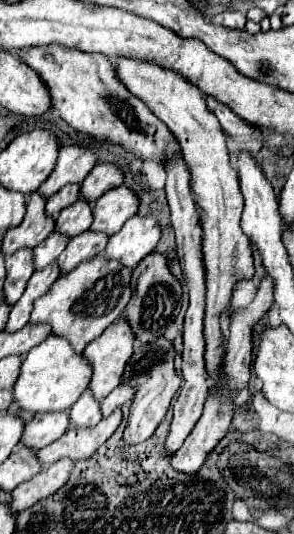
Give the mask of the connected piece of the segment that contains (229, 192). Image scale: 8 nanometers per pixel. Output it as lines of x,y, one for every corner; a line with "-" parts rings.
113,57
111,59
119,81
139,97
179,139
183,149
183,159
187,159
193,191
197,195
197,205
205,211
201,219
203,225
203,261
207,273
207,307
205,307
205,361
211,377
211,385
217,379
217,367
221,365
221,353
217,347
223,343
223,331
219,325
219,315
227,311
233,285
239,279
253,277
253,257
249,249
249,237
241,229
243,195
239,191
237,171
229,165
229,151
225,147
225,133
219,127
215,115
207,109
205,95
189,83
181,73
165,69
153,61

